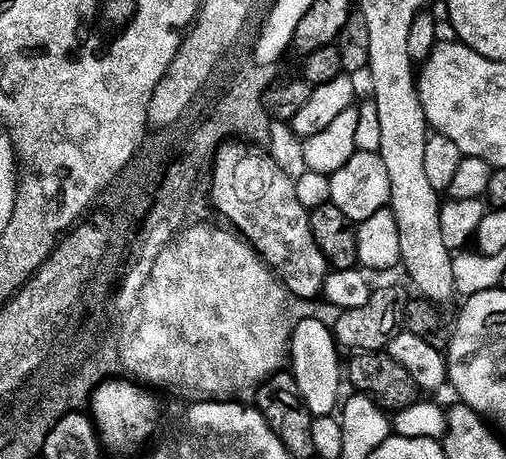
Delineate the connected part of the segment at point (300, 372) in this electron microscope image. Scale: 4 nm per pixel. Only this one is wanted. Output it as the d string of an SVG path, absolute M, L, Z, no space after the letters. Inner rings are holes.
M306 316L291 327L288 371L296 378L300 398L304 398L304 406L308 406L311 417L326 416L333 408L335 411L339 407L338 387L344 384L344 368L338 365L338 356L340 349L334 342L334 334L327 321L325 324L314 316Z

